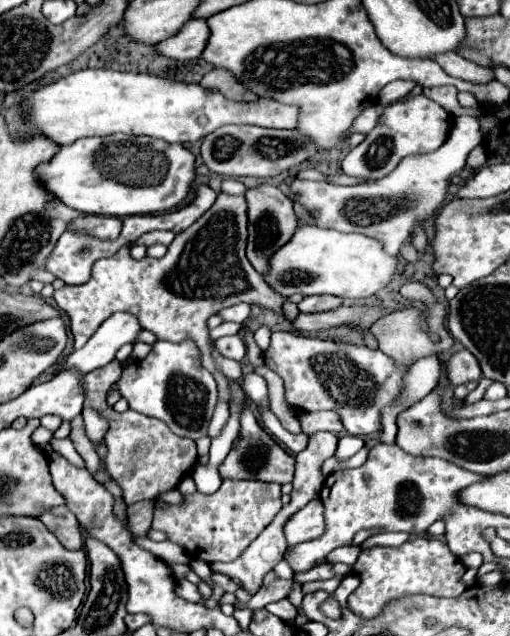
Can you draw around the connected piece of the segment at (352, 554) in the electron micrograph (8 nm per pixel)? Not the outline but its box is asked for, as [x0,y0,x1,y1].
[329,547,359,565]

